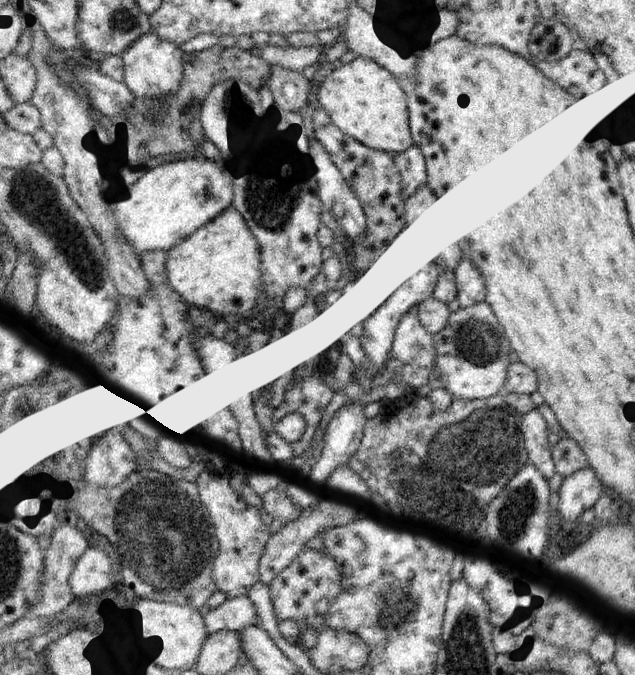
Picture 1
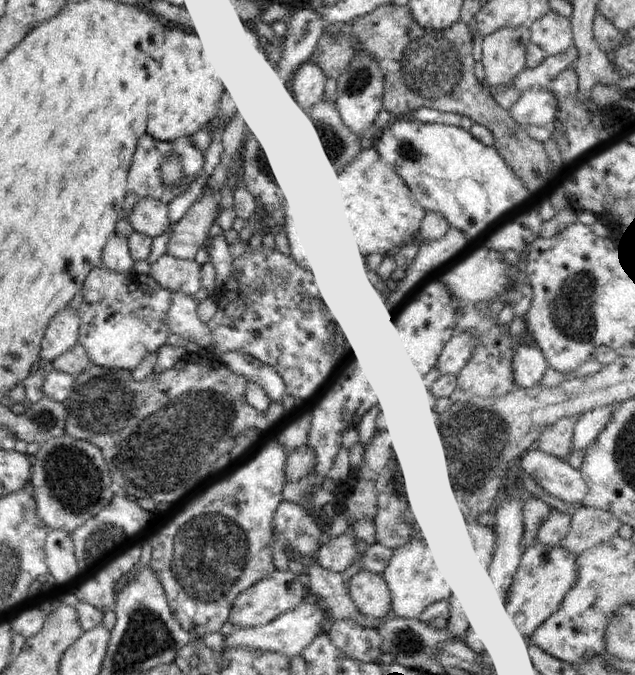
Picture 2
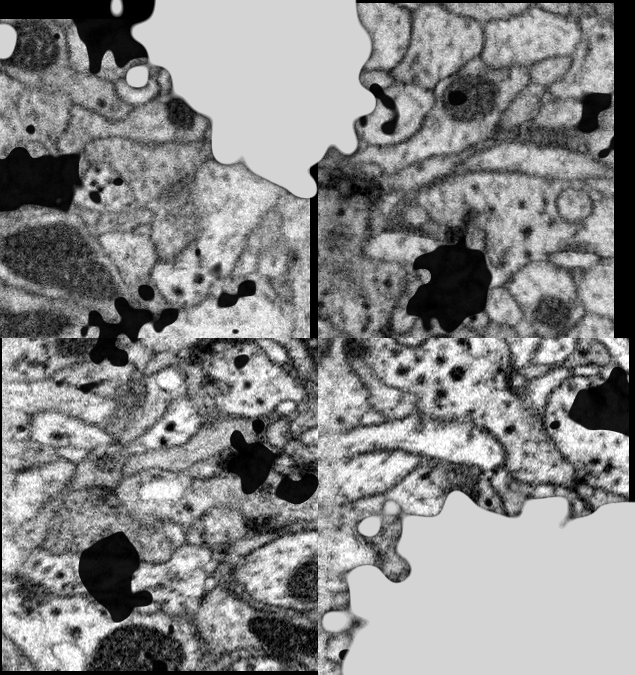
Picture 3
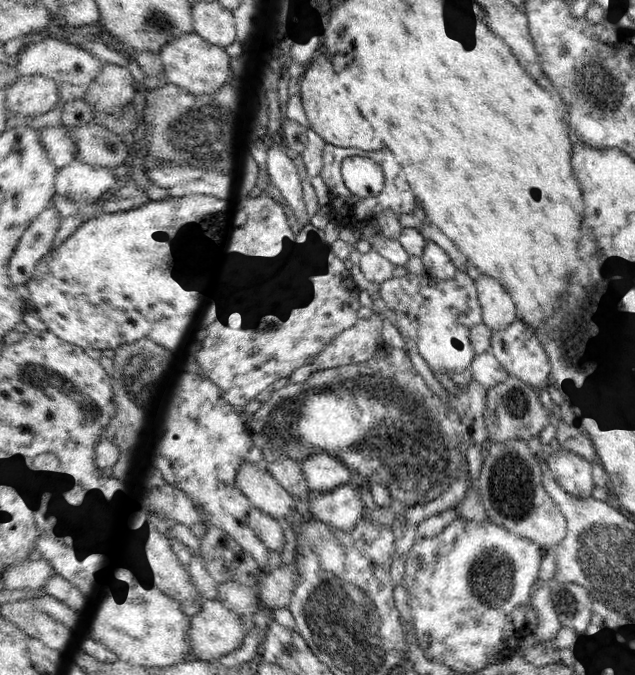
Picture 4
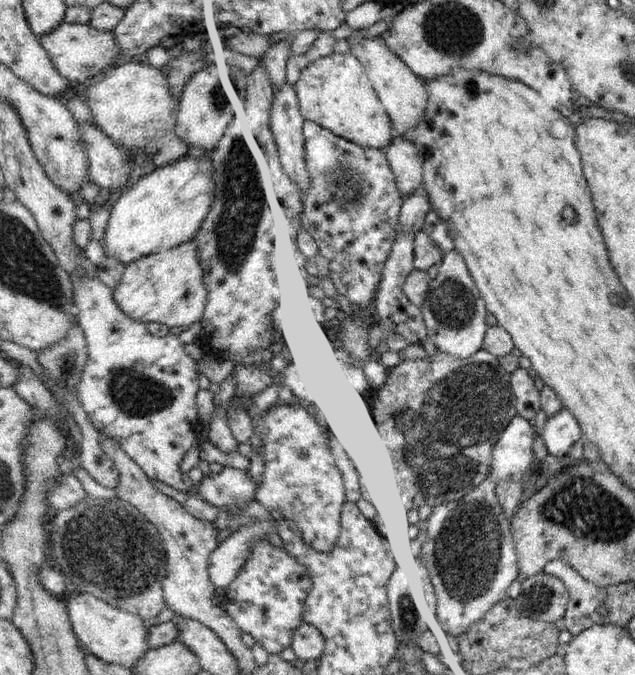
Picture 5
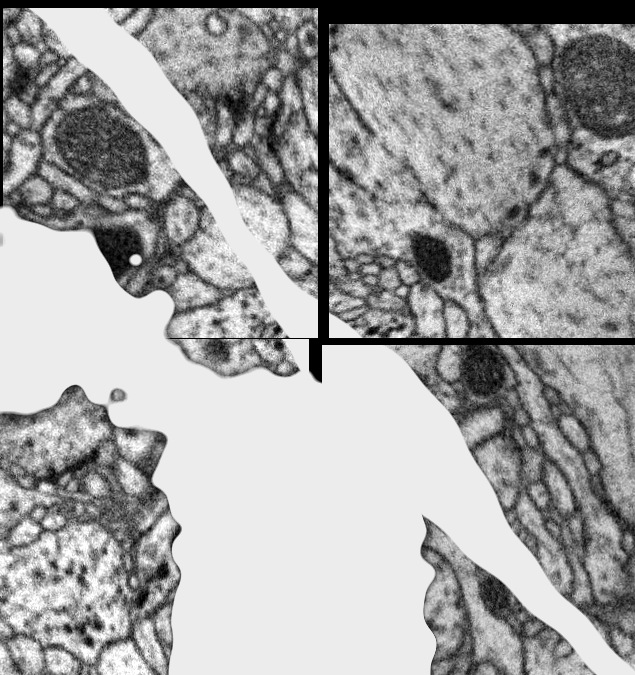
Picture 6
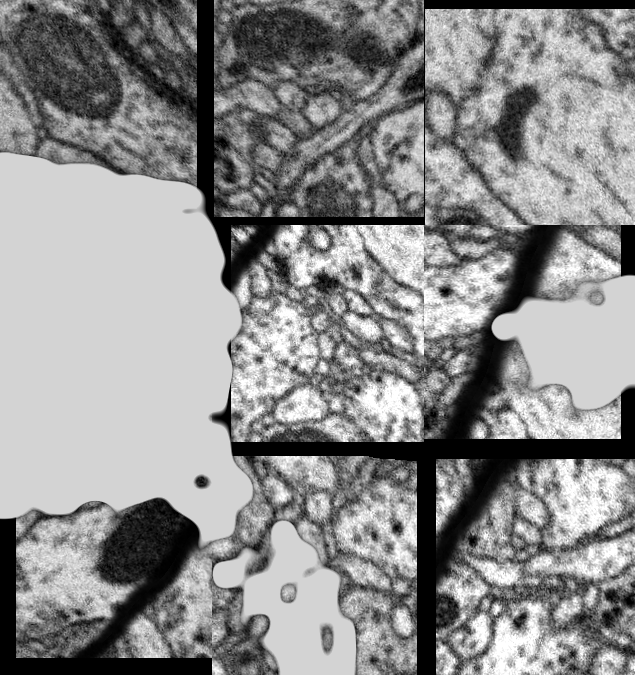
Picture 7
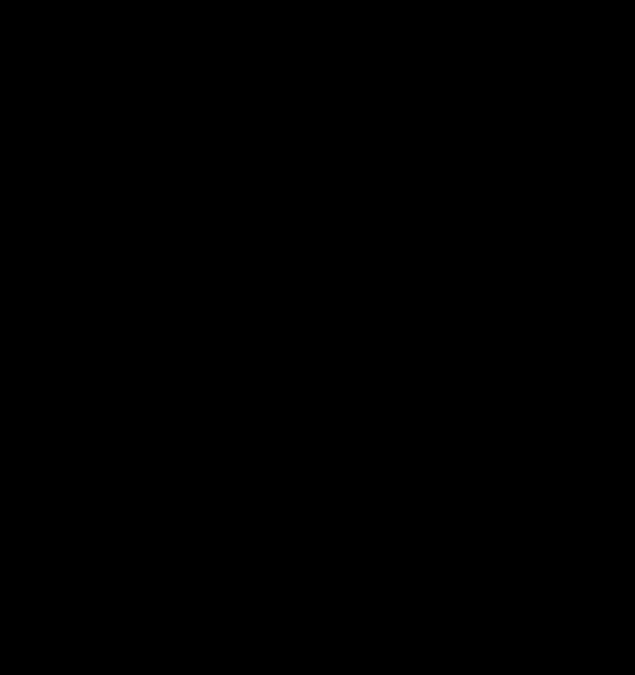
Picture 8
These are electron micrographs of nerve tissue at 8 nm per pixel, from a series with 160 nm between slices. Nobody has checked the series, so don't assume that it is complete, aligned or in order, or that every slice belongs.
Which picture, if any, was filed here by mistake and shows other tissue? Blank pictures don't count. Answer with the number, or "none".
3

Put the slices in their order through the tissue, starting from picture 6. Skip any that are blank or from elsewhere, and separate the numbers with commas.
6, 7, 4, 2, 1, 5

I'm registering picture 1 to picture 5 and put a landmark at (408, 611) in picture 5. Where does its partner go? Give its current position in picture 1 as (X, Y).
(471, 596)

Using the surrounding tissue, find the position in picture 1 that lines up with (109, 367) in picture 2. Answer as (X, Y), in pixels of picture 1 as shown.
(472, 409)

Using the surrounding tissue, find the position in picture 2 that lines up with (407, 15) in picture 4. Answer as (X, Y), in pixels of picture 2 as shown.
(95, 6)

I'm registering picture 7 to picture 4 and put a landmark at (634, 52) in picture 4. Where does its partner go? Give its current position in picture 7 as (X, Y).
(109, 44)

